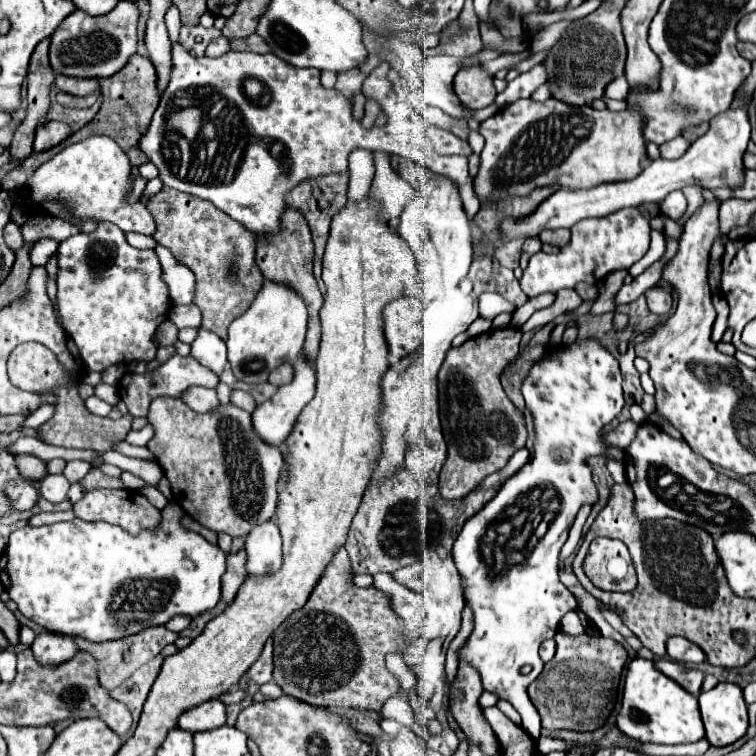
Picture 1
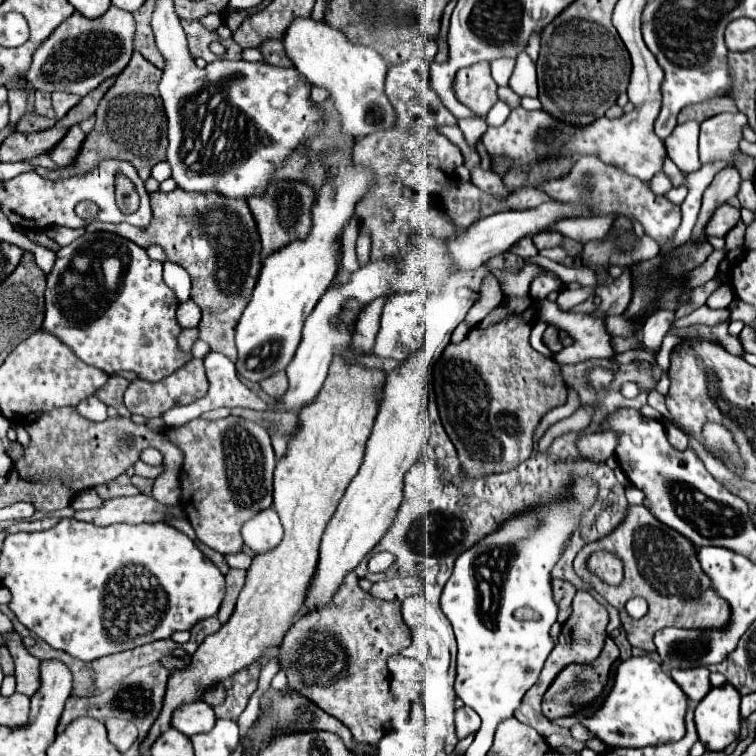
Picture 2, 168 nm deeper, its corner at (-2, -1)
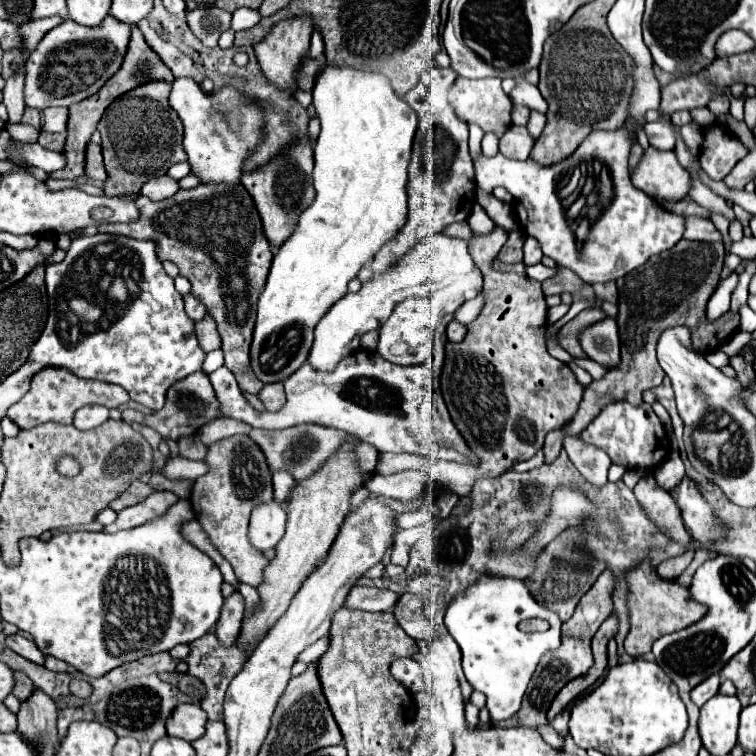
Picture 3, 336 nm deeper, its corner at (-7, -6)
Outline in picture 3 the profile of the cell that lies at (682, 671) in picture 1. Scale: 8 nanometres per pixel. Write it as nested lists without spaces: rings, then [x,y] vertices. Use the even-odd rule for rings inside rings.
[[[713,674],[709,676],[707,680],[703,680],[701,684],[697,684],[693,690],[691,690],[691,700],[701,708],[709,698],[715,696],[715,692],[719,692],[719,674]]]

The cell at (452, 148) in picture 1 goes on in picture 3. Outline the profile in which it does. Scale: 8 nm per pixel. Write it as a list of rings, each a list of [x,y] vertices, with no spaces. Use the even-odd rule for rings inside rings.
[[[431,66],[419,76],[417,88],[409,90],[403,100],[417,112],[419,124],[413,138],[413,154],[409,162],[409,178],[407,178],[407,222],[399,230],[399,234],[389,240],[373,258],[373,272],[381,272],[387,266],[395,264],[409,248],[435,232],[443,232],[455,220],[465,220],[471,212],[469,202],[475,202],[475,176],[473,162],[467,148],[467,124],[457,118],[455,110],[447,100],[447,92],[455,82],[455,74],[451,68],[443,70]]]

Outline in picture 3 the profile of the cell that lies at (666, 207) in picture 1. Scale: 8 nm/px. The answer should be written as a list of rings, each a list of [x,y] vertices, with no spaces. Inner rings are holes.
[[[721,126],[707,128],[707,136],[703,142],[703,156],[701,156],[701,168],[711,180],[723,180],[733,166],[745,158],[747,148],[727,136]]]

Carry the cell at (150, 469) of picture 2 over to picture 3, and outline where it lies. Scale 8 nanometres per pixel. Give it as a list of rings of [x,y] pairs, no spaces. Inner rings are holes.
[[[173,456],[159,470],[169,480],[195,480],[207,472],[207,464],[203,460],[187,460],[181,456]]]

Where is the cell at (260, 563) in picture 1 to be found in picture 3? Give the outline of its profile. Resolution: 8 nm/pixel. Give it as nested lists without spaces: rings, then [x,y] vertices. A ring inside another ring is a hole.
[[[277,500],[257,506],[251,512],[251,522],[249,522],[251,546],[261,552],[275,548],[285,534],[285,524],[287,524],[287,514]]]

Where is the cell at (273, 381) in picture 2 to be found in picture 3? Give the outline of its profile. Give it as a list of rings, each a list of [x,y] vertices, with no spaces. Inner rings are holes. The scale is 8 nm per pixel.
[[[281,382],[263,386],[263,390],[259,392],[259,398],[263,400],[265,408],[271,410],[271,412],[283,408],[283,404],[287,402],[287,400],[285,400],[285,390],[283,390],[283,384],[281,384]]]

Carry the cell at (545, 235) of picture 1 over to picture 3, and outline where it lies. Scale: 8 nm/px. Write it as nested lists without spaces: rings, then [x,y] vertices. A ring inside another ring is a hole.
[[[527,238],[525,240],[525,246],[523,246],[523,252],[525,252],[525,264],[527,266],[531,266],[531,264],[537,264],[537,262],[541,262],[541,256],[543,256],[543,252],[541,252],[541,246],[539,246],[539,242],[535,240],[535,238]]]

